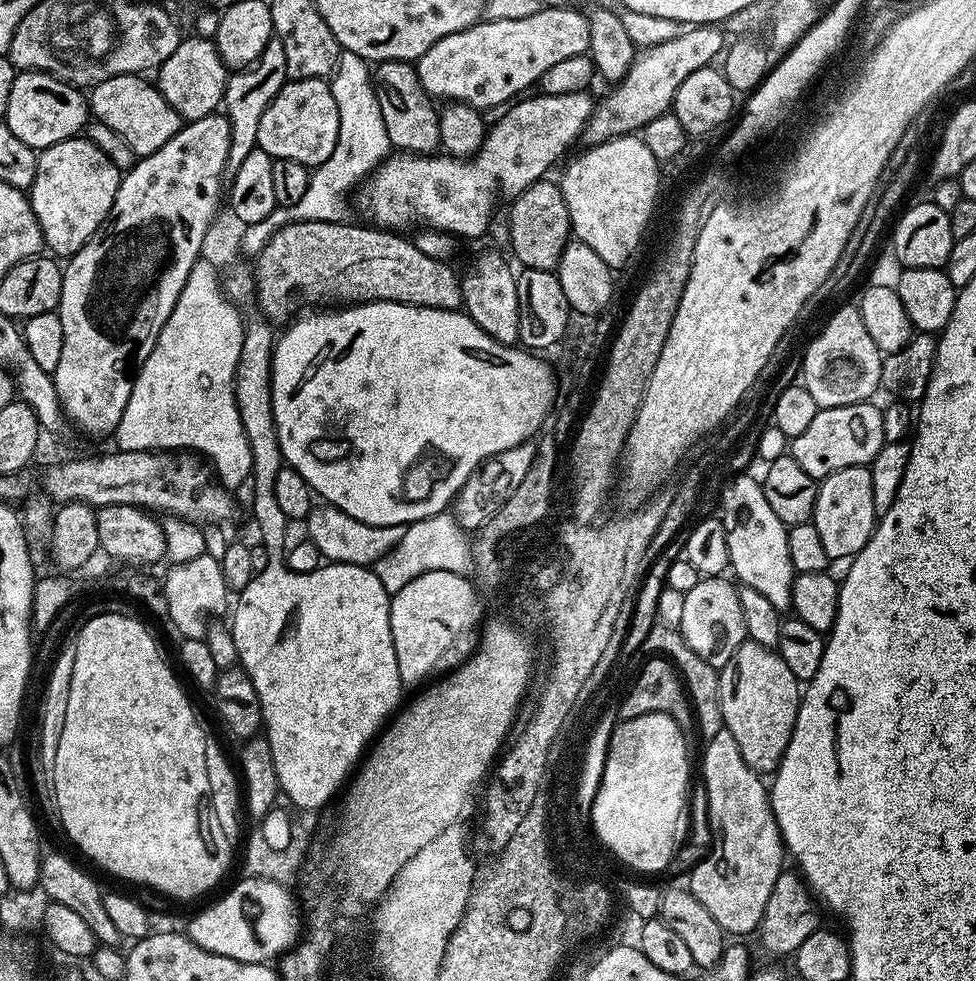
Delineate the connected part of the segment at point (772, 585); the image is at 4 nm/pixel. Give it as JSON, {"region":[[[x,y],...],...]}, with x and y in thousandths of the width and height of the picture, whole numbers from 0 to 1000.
{"region":[[[754,483],[742,498],[736,502],[742,509],[740,529],[746,554],[746,573],[753,590],[763,599],[777,601],[801,626],[811,619],[811,593],[814,580],[809,573],[807,538],[789,520],[789,512],[783,507],[783,494],[769,483]]]}

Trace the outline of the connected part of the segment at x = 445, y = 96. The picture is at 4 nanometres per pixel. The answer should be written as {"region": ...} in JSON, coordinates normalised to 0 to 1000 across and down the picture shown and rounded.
{"region":[[[554,6],[551,14],[530,20],[496,18],[477,31],[445,43],[425,62],[427,77],[439,97],[451,104],[467,103],[491,112],[519,107],[540,95],[540,90],[552,84],[564,67],[603,52],[602,23],[603,17],[598,12],[589,12],[582,6]]]}

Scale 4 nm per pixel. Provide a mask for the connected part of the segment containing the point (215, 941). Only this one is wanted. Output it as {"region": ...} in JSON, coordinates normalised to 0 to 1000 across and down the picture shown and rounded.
{"region":[[[250,893],[226,917],[194,937],[191,952],[207,968],[227,977],[240,977],[246,983],[275,983],[302,966],[309,954],[307,926],[299,908],[294,901]]]}

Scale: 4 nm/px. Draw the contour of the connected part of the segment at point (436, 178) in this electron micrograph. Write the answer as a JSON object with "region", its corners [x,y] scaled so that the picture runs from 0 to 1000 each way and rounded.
{"region":[[[601,93],[567,98],[548,97],[530,101],[519,111],[522,114],[508,127],[499,131],[496,147],[483,161],[471,162],[458,157],[423,157],[411,154],[399,158],[385,170],[385,174],[368,189],[370,210],[386,224],[382,224],[386,229],[398,234],[414,234],[417,228],[428,228],[426,230],[433,230],[435,233],[463,238],[468,243],[492,241],[495,236],[497,240],[506,223],[504,215],[508,212],[508,203],[511,202],[512,196],[520,200],[519,202],[528,202],[547,186],[558,182],[565,176],[561,174],[570,166],[575,166],[574,158],[589,143],[593,144],[597,140],[598,129],[607,118],[609,102],[602,99]]]}

